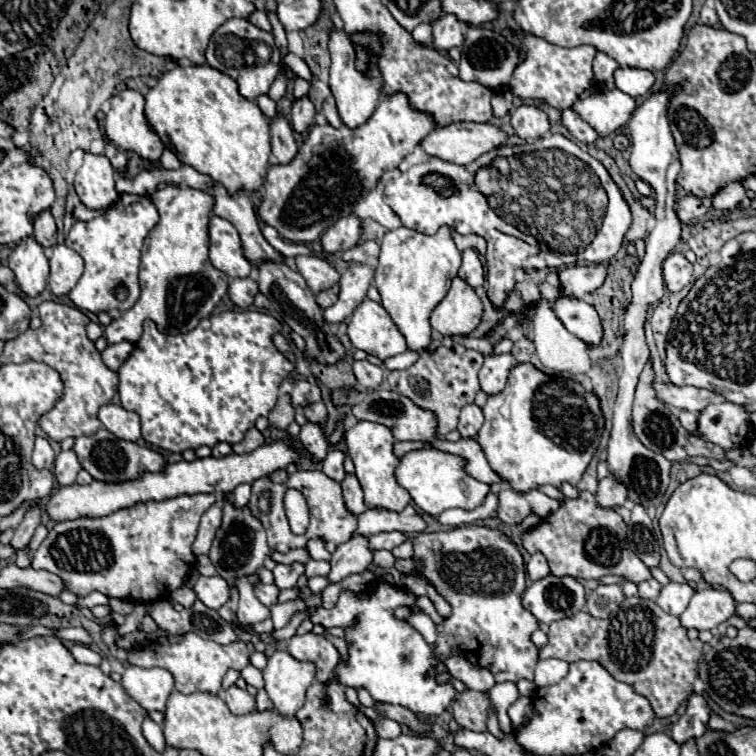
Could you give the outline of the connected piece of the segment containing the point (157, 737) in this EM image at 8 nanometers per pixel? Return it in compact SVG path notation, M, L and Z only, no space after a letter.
M145 720L145 722L143 722L143 736L145 736L145 740L147 740L157 752L161 752L161 754L165 752L167 744L165 744L163 730L161 730L159 724L155 724L153 720Z

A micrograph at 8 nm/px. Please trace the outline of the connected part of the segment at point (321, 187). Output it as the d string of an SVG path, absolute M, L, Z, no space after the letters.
M405 94L381 98L375 114L357 130L315 124L289 166L269 166L267 182L263 184L265 196L257 208L261 222L273 226L281 238L297 244L317 240L329 228L327 224L351 214L357 198L377 186L383 170L399 166L433 128L429 114L413 110Z

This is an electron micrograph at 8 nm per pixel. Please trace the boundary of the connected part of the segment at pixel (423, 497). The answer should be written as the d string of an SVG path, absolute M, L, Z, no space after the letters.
M411 450L399 458L399 466L395 470L395 478L399 486L403 486L413 502L427 514L439 516L447 508L463 508L473 510L483 504L489 494L489 484L477 482L463 470L463 460L459 456L441 452L441 450Z

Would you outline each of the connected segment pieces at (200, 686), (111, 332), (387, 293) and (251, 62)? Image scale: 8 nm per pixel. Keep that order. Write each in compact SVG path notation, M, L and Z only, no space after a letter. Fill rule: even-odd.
M187 632L185 638L179 644L145 644L135 646L129 650L129 664L143 666L143 668L165 668L175 678L175 688L183 694L191 692L211 692L217 694L221 690L221 680L229 668L243 670L249 664L249 650L243 642L233 642L227 646L221 646L217 642L203 640L201 636Z
M169 184L157 190L151 200L161 220L149 232L141 252L141 296L131 310L123 312L119 320L113 320L109 326L105 326L103 334L109 344L123 340L135 344L141 338L145 320L153 320L163 334L189 332L201 318L207 318L213 312L227 292L227 274L209 262L209 218L215 198L197 188ZM183 278L197 278L205 284L183 284Z
M443 226L437 234L427 236L411 228L397 228L383 236L379 264L375 270L375 286L381 294L381 304L397 324L407 340L407 348L421 352L431 342L429 314L445 298L453 278L461 266L461 252L457 250L449 228Z
M231 18L225 24L221 24L205 52L207 64L227 76L231 76L239 84L239 92L247 100L255 100L261 94L269 92L269 86L277 78L281 70L281 58L279 58L279 48L273 42L273 36L257 26L253 26L245 18Z

